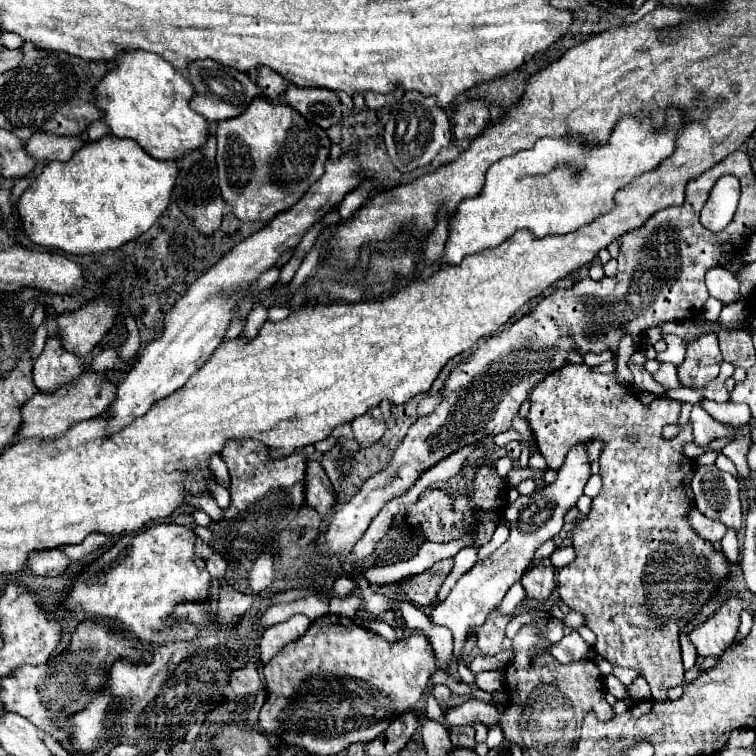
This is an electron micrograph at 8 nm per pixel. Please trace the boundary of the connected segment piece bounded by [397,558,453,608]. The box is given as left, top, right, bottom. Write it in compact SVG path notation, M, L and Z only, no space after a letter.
M453 558L435 562L423 574L417 574L417 576L411 576L407 580L401 580L397 584L399 586L399 592L407 594L409 596L409 602L413 602L419 608L431 606L433 600L437 598L437 592L439 592L443 580L449 576L451 570L453 570Z

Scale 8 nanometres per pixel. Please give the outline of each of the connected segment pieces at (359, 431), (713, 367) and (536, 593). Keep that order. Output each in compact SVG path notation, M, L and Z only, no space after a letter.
M373 408L367 412L367 416L359 416L351 422L353 436L361 444L361 448L369 448L371 444L379 442L385 432L385 422L379 408Z
M705 334L687 346L685 362L679 366L679 380L683 386L703 388L719 376L721 362L717 336Z
M543 558L541 562L537 562L527 576L523 576L521 580L523 588L525 588L525 604L535 602L539 606L545 606L549 596L553 594L553 590L557 588L555 582L555 566L551 564L551 558Z

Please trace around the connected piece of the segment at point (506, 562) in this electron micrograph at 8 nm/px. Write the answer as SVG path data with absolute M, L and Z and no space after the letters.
M583 442L567 452L565 464L559 468L557 480L553 484L537 488L531 496L519 496L515 502L509 504L509 508L505 508L503 516L511 522L509 540L501 548L497 548L483 564L475 564L473 570L463 574L445 602L433 604L431 622L447 624L447 628L453 632L454 656L460 655L463 651L469 630L477 630L481 624L485 624L489 612L497 608L507 590L521 580L537 548L561 532L565 514L583 496L583 488L589 478L591 478L591 464L587 456L587 444Z

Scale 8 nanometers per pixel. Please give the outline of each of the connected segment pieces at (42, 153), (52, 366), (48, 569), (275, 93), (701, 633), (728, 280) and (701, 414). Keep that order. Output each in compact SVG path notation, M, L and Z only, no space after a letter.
M37 132L25 142L25 150L35 158L47 160L69 160L85 142L79 136L59 136L53 132Z
M51 334L33 366L35 384L43 392L53 392L59 386L75 380L83 372L83 364L83 358L65 350L59 336Z
M49 550L49 552L35 552L29 560L29 568L37 576L59 576L69 568L71 560L63 550Z
M259 68L257 74L255 74L255 80L257 80L257 84L261 84L261 88L265 90L265 94L267 94L271 100L283 96L285 90L287 90L289 84L291 84L291 82L287 82L283 76L277 76L277 74L273 74L271 70L267 70L267 68Z
M731 596L711 620L689 632L689 638L697 646L699 656L717 658L737 640L739 614L741 600L737 596Z
M713 266L705 274L705 284L709 296L721 300L723 304L733 304L739 296L739 282L733 272L725 270L723 266Z
M695 404L691 410L691 424L693 424L693 436L695 436L693 442L699 446L705 446L711 440L721 438L721 436L733 438L735 434L731 428L725 428L721 422L713 420L699 404Z

